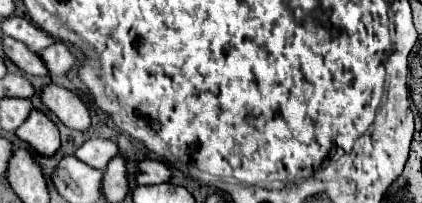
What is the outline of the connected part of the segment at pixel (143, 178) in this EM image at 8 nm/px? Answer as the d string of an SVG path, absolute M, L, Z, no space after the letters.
M160 160L140 162L140 172L136 176L138 184L162 184L162 182L170 182L170 180L172 180L172 172L170 172L168 164L160 162Z

